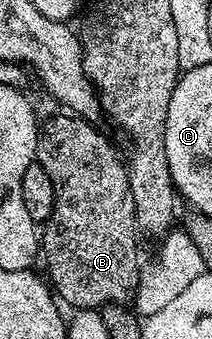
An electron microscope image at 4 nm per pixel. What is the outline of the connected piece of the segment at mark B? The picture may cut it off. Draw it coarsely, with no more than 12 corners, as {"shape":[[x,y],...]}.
{"shape":[[86,118],[42,123],[54,293],[127,304],[139,283],[124,159]]}

